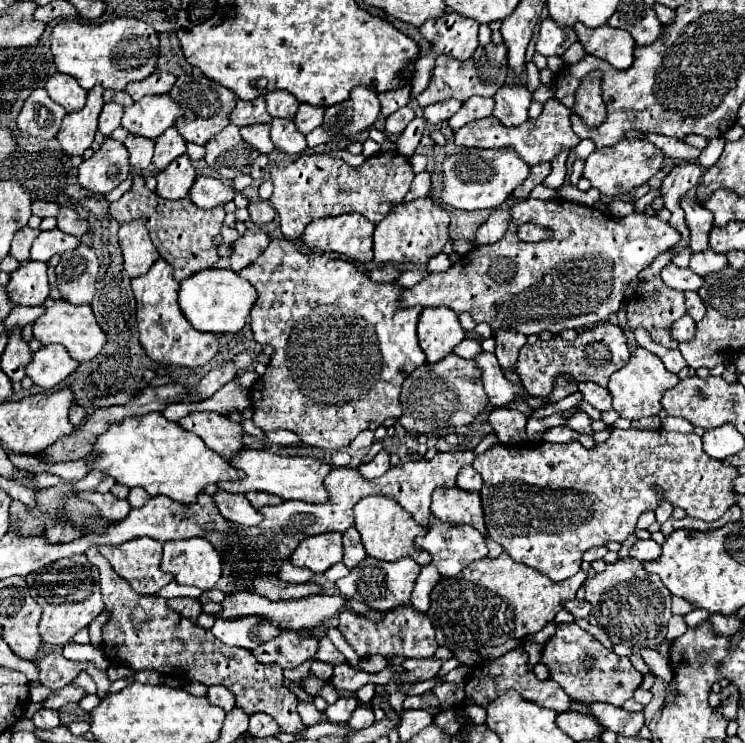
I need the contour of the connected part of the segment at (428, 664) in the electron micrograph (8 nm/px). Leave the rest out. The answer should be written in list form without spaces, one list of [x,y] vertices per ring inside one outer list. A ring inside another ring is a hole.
[[[438,648],[434,656],[430,658],[408,658],[402,662],[404,670],[408,672],[400,682],[424,682],[424,680],[430,680],[438,674],[438,670],[442,668],[442,658],[444,662],[452,656],[452,652],[448,648]]]

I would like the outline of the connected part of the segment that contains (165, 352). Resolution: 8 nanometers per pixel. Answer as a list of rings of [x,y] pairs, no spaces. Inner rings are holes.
[[[158,258],[148,274],[132,278],[132,292],[138,304],[136,322],[140,332],[140,346],[154,362],[178,368],[198,368],[218,354],[220,344],[216,334],[202,334],[194,330],[190,322],[186,322],[186,316],[178,306],[178,288],[180,286],[174,280],[173,268],[164,258]]]

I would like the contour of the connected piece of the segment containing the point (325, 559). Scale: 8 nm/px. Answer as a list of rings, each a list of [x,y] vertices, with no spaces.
[[[338,532],[308,536],[290,556],[290,562],[294,566],[308,568],[314,574],[326,572],[340,560],[342,560],[342,536]]]

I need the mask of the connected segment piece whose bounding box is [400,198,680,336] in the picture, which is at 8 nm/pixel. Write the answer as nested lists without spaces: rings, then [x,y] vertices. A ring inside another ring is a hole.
[[[520,200],[512,208],[512,224],[506,236],[494,244],[474,246],[468,254],[458,258],[446,272],[428,274],[422,282],[402,292],[400,306],[448,306],[458,316],[468,312],[476,324],[486,322],[492,328],[492,334],[498,330],[516,330],[526,336],[548,332],[562,332],[566,328],[586,330],[610,314],[614,314],[622,300],[622,288],[630,280],[636,278],[638,270],[644,270],[654,262],[654,258],[674,244],[680,242],[680,234],[668,224],[658,220],[656,216],[644,214],[628,214],[620,222],[614,222],[604,212],[596,212],[596,208],[580,206],[562,200]],[[522,222],[540,222],[546,228],[554,230],[550,240],[538,244],[526,244],[516,236],[516,230]]]

